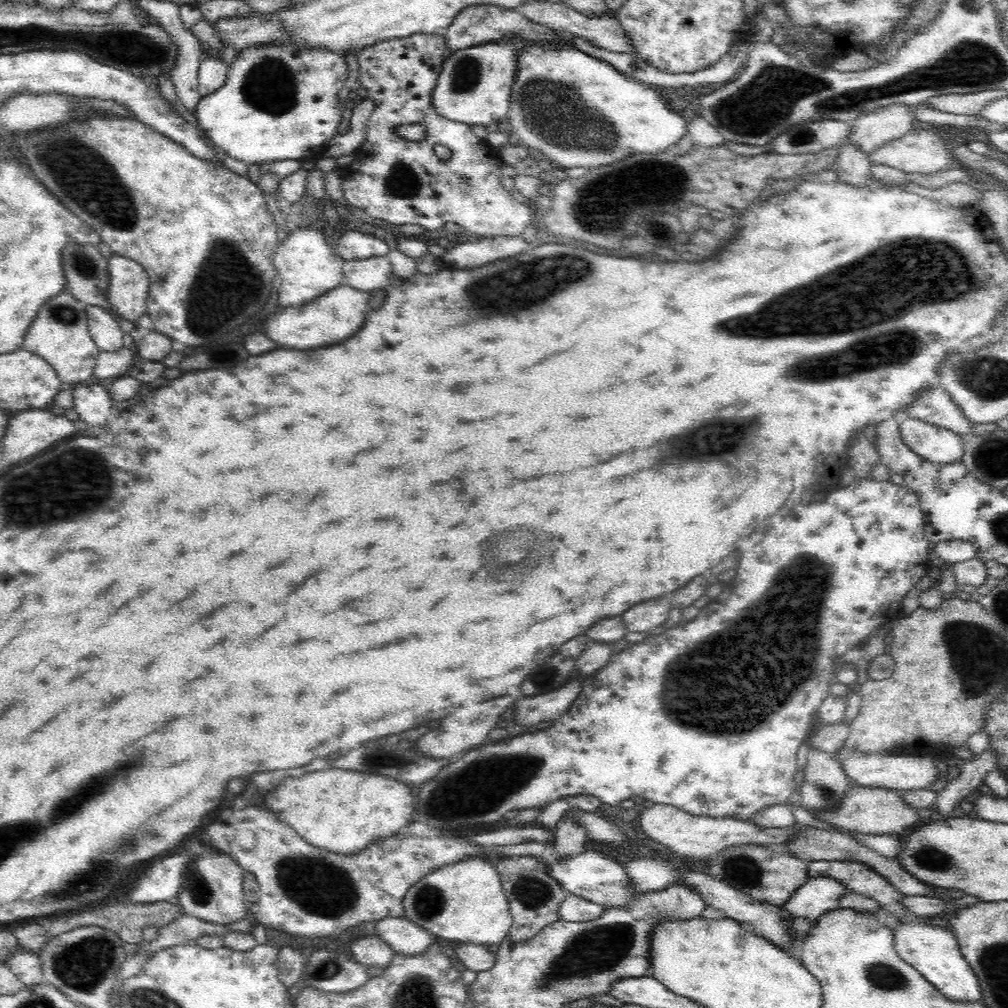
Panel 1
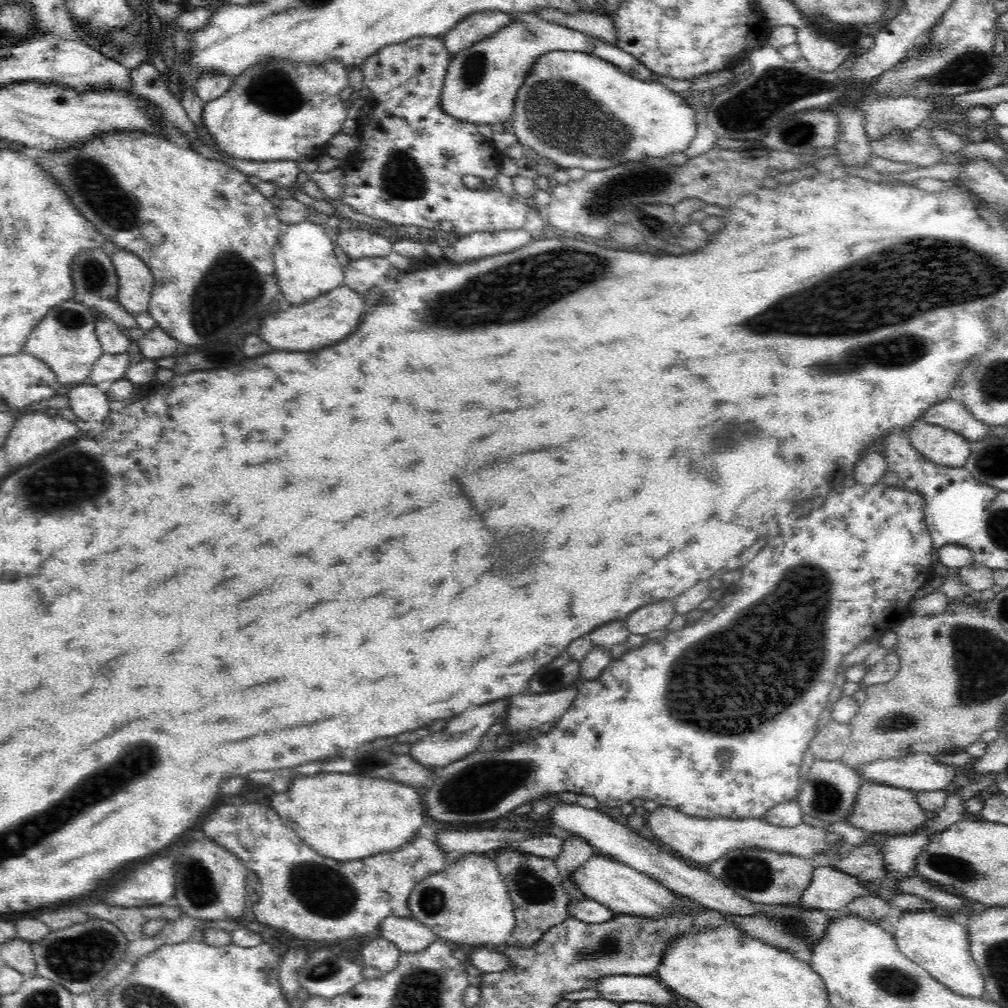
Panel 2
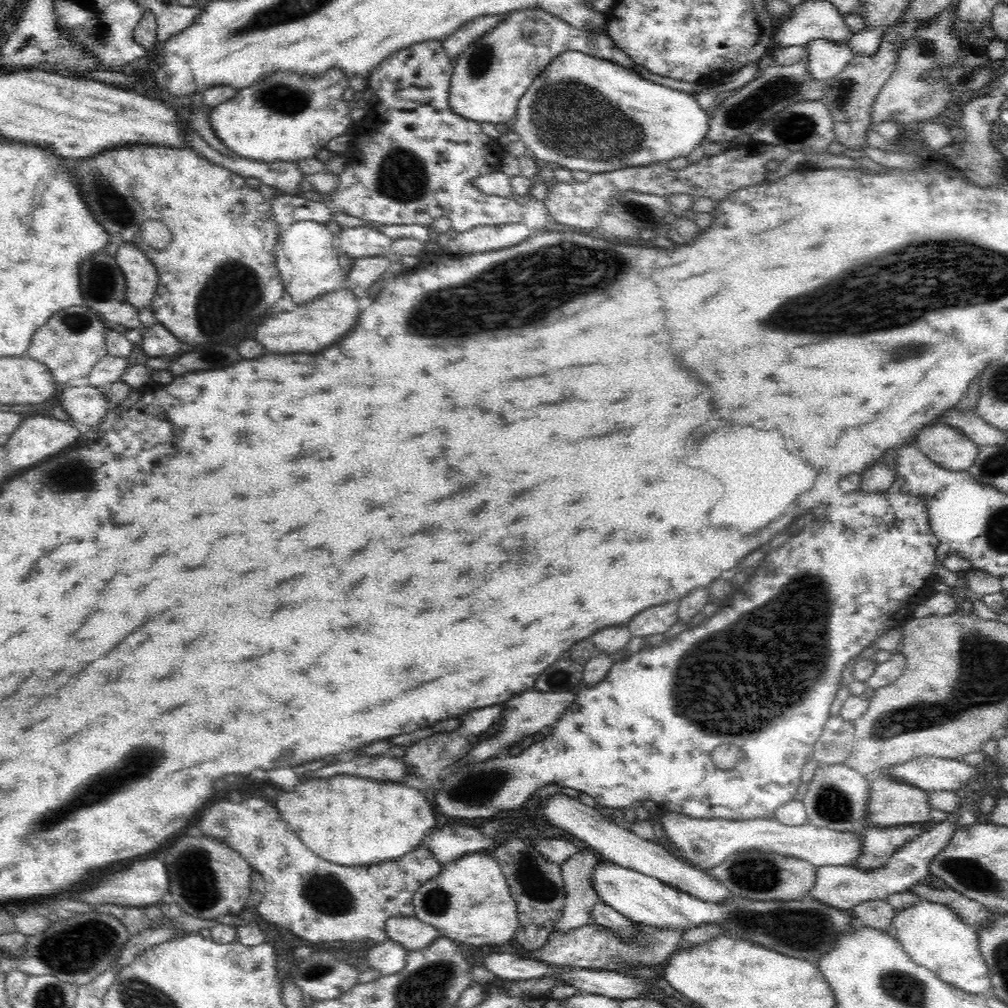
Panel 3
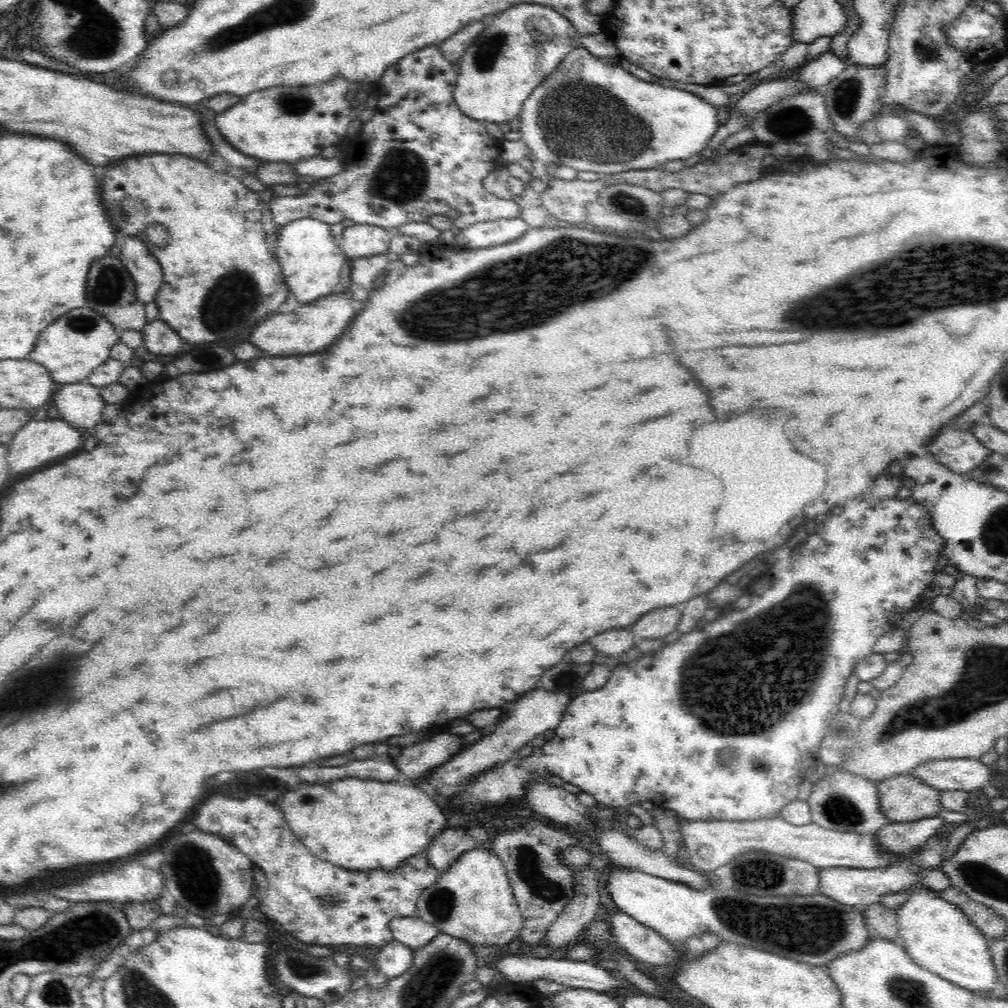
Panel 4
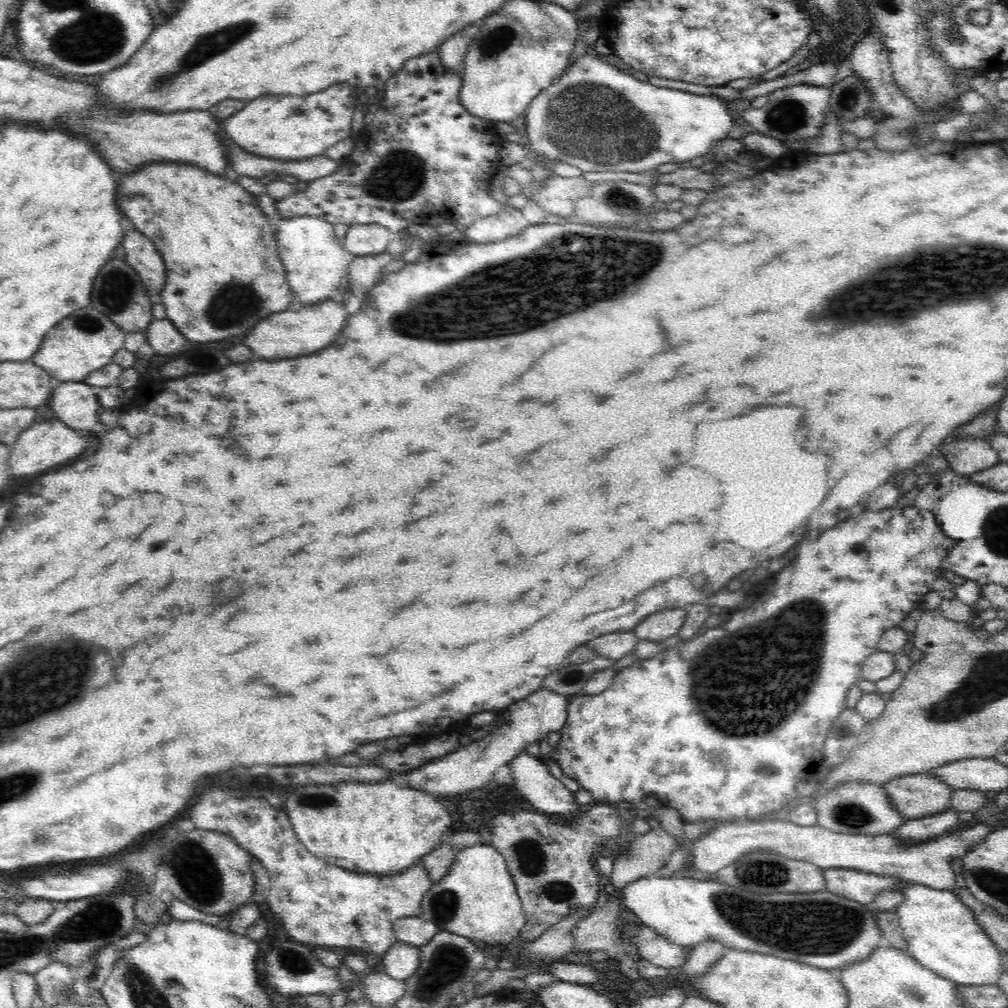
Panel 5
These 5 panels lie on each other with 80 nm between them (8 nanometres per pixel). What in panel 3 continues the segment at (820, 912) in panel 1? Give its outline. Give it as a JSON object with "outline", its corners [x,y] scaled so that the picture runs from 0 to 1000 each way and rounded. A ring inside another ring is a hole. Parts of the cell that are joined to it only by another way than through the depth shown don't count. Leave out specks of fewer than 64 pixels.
{"outline":[[[950,805],[942,807],[945,809],[941,813],[927,816],[927,819],[923,819],[914,829],[905,831],[901,837],[891,841],[889,847],[885,847],[885,851],[873,861],[857,863],[811,860],[810,875],[804,885],[804,890],[843,905],[847,899],[859,893],[878,893],[884,887],[901,884],[903,879],[918,875],[923,868],[923,855],[927,853],[927,849],[931,849],[938,841],[940,833],[949,823],[951,807]]]}

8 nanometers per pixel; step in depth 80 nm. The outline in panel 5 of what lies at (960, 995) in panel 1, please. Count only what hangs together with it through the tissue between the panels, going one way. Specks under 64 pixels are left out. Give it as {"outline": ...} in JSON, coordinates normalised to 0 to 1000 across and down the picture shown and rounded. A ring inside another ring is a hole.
{"outline":[[[900,877],[894,882],[897,893],[887,905],[897,924],[900,943],[914,958],[949,977],[988,976],[995,965],[994,944],[970,917],[962,900],[944,883],[928,882],[914,877]]]}

